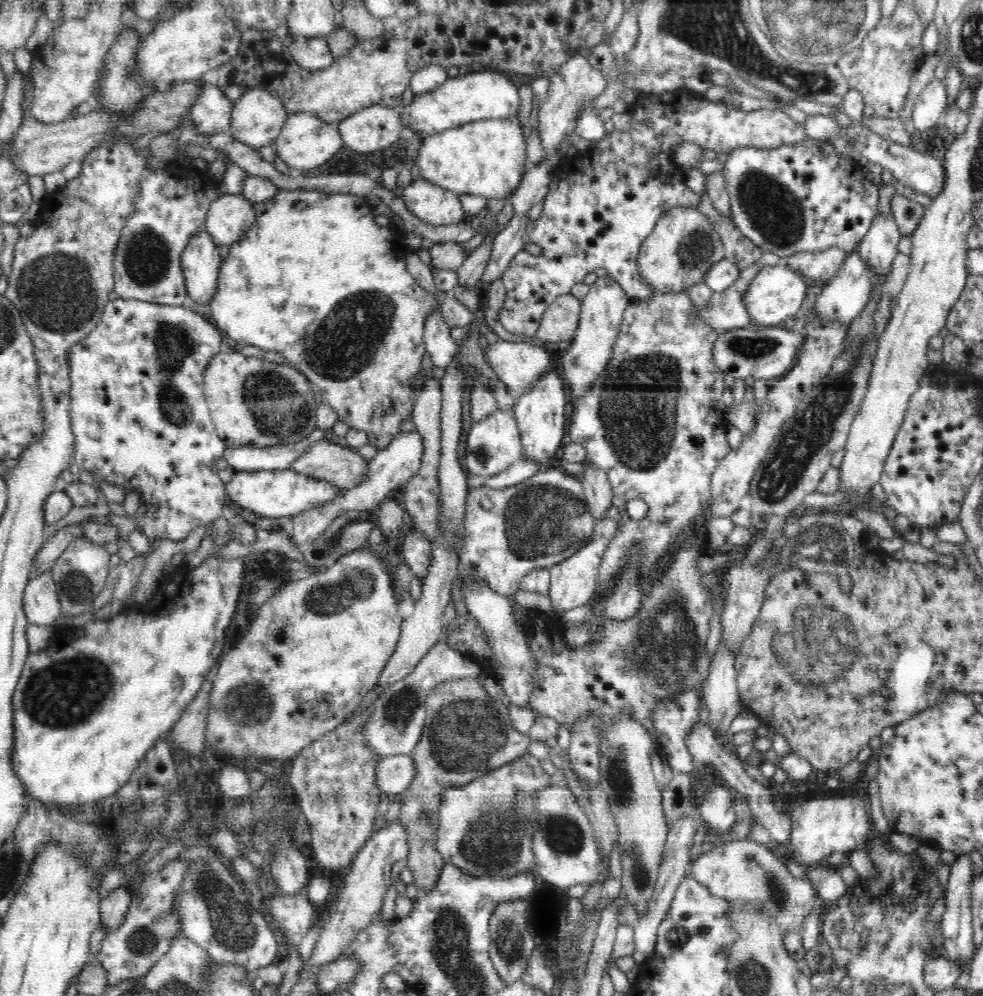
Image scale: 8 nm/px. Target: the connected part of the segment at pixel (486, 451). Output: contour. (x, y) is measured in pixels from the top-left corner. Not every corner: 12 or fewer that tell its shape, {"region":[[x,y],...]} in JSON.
{"region":[[512,410],[473,422],[464,466],[484,479],[524,457]]}

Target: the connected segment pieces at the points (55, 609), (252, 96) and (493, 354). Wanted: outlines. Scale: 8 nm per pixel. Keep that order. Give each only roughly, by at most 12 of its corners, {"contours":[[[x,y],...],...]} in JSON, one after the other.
{"contours":[[[50,571],[26,584],[29,623],[55,626],[62,614]],[[250,89],[234,102],[229,133],[272,146],[289,116],[280,97]],[[492,337],[484,358],[510,394],[553,364],[544,346]]]}

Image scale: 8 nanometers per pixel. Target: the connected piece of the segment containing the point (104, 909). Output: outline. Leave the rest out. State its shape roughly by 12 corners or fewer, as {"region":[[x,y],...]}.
{"region":[[120,886],[101,899],[107,935],[124,922],[131,893]]}

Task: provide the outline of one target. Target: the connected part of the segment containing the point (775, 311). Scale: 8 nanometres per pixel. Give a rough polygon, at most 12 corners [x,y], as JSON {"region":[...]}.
{"region":[[785,264],[764,268],[744,294],[752,323],[800,310],[811,283]]}

